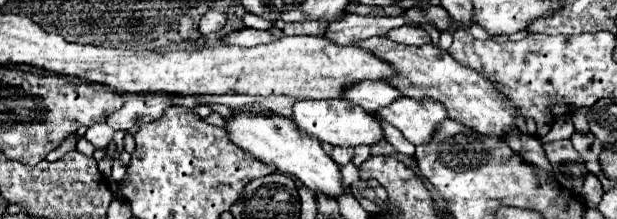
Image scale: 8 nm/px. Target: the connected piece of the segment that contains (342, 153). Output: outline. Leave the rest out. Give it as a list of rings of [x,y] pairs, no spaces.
[[[322,144],[322,148],[326,150],[326,154],[330,154],[330,158],[334,158],[334,162],[338,166],[344,166],[352,160],[352,148],[342,148],[342,146],[330,146],[330,144]]]

